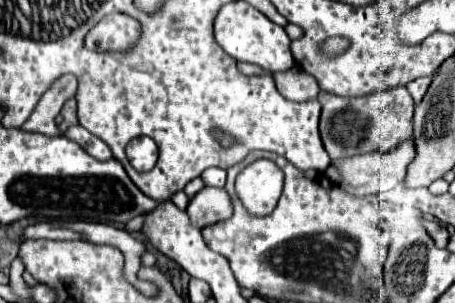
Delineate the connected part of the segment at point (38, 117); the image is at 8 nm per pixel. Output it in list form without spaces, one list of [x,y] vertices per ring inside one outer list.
[[[68,74],[60,77],[60,80],[54,82],[54,86],[42,96],[42,100],[38,102],[34,112],[21,129],[48,136],[63,135],[55,124],[55,118],[62,110],[66,98],[70,98],[70,94],[76,94],[77,88],[78,81],[75,76]]]

